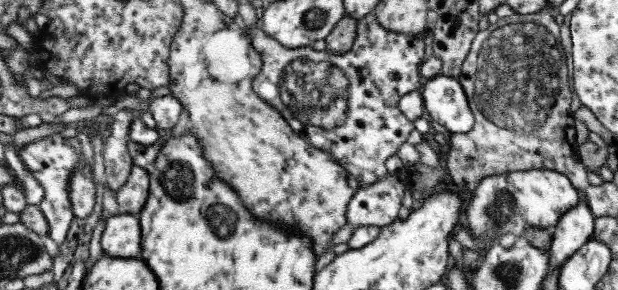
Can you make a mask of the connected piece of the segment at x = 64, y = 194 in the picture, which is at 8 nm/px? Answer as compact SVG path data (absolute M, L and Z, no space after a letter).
M51 134L45 136L41 140L35 140L28 145L16 148L17 156L22 161L24 168L27 169L39 182L43 188L44 196L39 202L39 211L46 218L45 222L48 226L46 236L51 238L55 244L61 244L66 237L71 219L74 217L71 211L71 202L69 201L68 180L71 171L74 171L78 163L81 145L74 138L61 138L59 134Z

